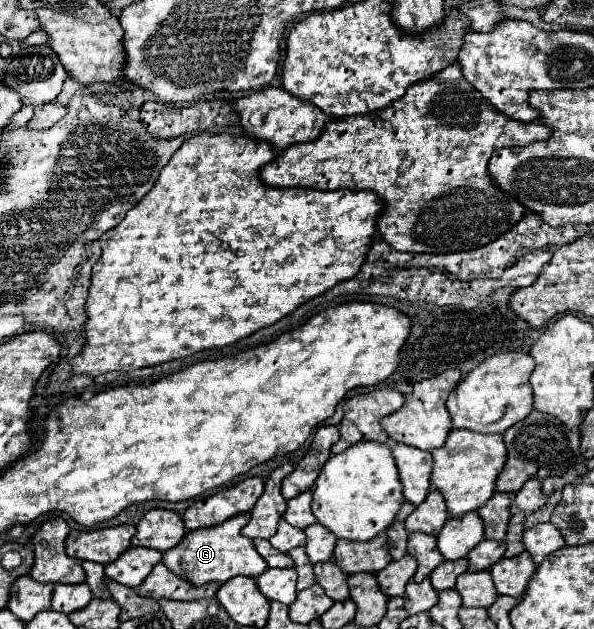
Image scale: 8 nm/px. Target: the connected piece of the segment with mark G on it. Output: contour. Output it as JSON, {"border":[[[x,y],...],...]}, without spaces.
{"border":[[[242,512],[234,518],[228,518],[220,526],[188,532],[184,536],[184,540],[180,544],[176,544],[176,548],[170,548],[168,552],[164,552],[164,558],[162,558],[164,566],[194,586],[202,586],[208,582],[222,584],[238,574],[250,576],[250,578],[260,576],[268,568],[268,564],[262,556],[258,556],[254,542],[240,534],[244,524],[248,524],[248,516],[250,516],[250,512],[246,512],[246,514]]]}

